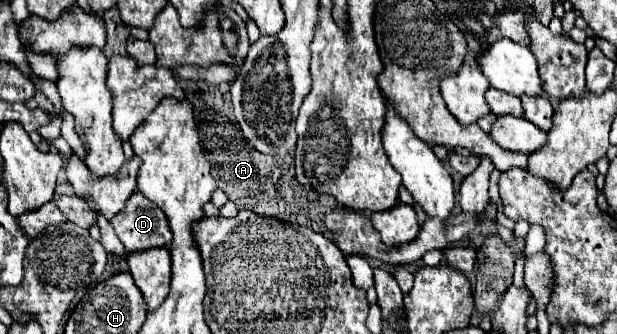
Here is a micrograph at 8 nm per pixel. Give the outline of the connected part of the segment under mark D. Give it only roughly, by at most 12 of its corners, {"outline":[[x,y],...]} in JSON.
{"outline":[[136,191],[112,227],[126,251],[166,247],[166,215]]}

